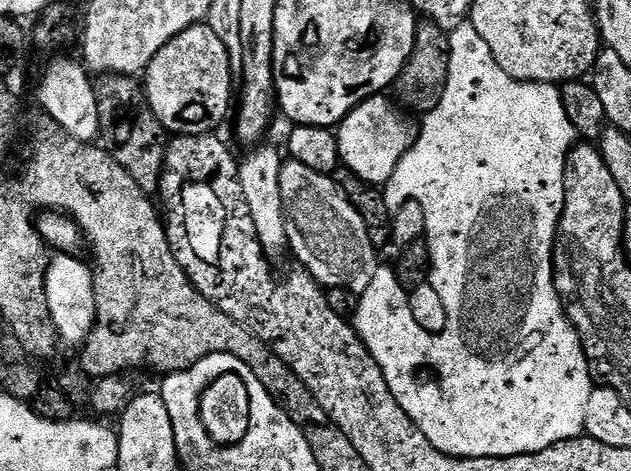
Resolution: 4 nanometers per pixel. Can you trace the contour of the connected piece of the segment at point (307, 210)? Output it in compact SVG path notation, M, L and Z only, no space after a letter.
M292 159L280 167L281 203L287 224L290 252L320 286L348 289L359 295L369 286L374 271L381 265L375 258L377 247L369 239L365 219L349 203L334 180L326 173L310 170Z

